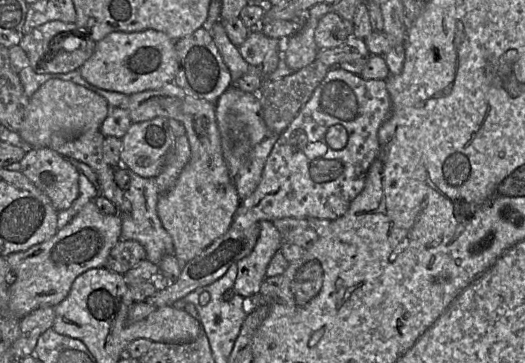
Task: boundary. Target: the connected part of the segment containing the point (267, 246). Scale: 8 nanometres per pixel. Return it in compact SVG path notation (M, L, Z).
M262 220L259 224L260 233L252 252L237 262L238 272L233 287L236 294L248 300L250 310L265 304L268 299L260 295L260 286L271 259L283 242L272 221Z

